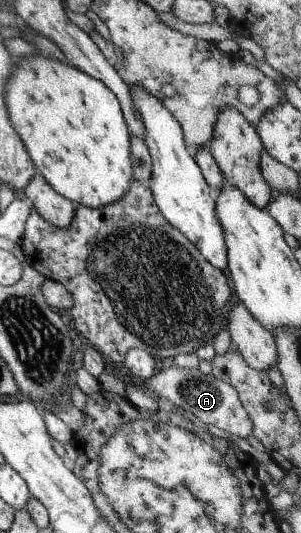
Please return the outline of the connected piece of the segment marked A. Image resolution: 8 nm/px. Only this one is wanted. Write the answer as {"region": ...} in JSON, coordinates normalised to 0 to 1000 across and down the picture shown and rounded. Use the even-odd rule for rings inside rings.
{"region":[[[571,685],[498,705],[482,715],[455,715],[455,724],[472,724],[512,745],[568,752],[585,769],[631,780],[668,799],[691,795],[767,812],[784,820],[817,824],[834,816],[837,792],[791,749],[784,732],[748,715],[721,713],[701,700],[668,700],[658,690],[625,692]]]}

